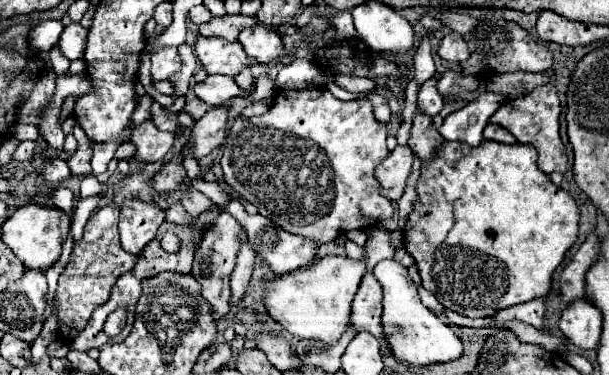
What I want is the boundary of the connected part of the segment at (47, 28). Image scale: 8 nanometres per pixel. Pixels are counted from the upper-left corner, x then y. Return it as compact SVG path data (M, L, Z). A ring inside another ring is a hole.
M49 19L49 21L41 21L39 25L35 25L35 29L29 33L29 43L33 43L33 47L37 51L51 51L57 43L59 37L63 33L63 21L61 19Z

